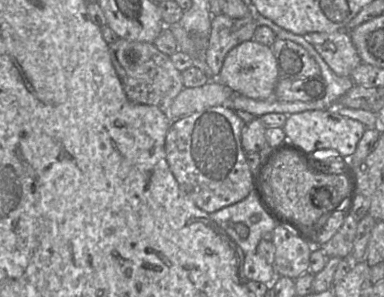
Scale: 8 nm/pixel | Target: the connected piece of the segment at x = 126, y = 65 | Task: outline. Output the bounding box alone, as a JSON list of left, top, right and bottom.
[108,38,184,114]

